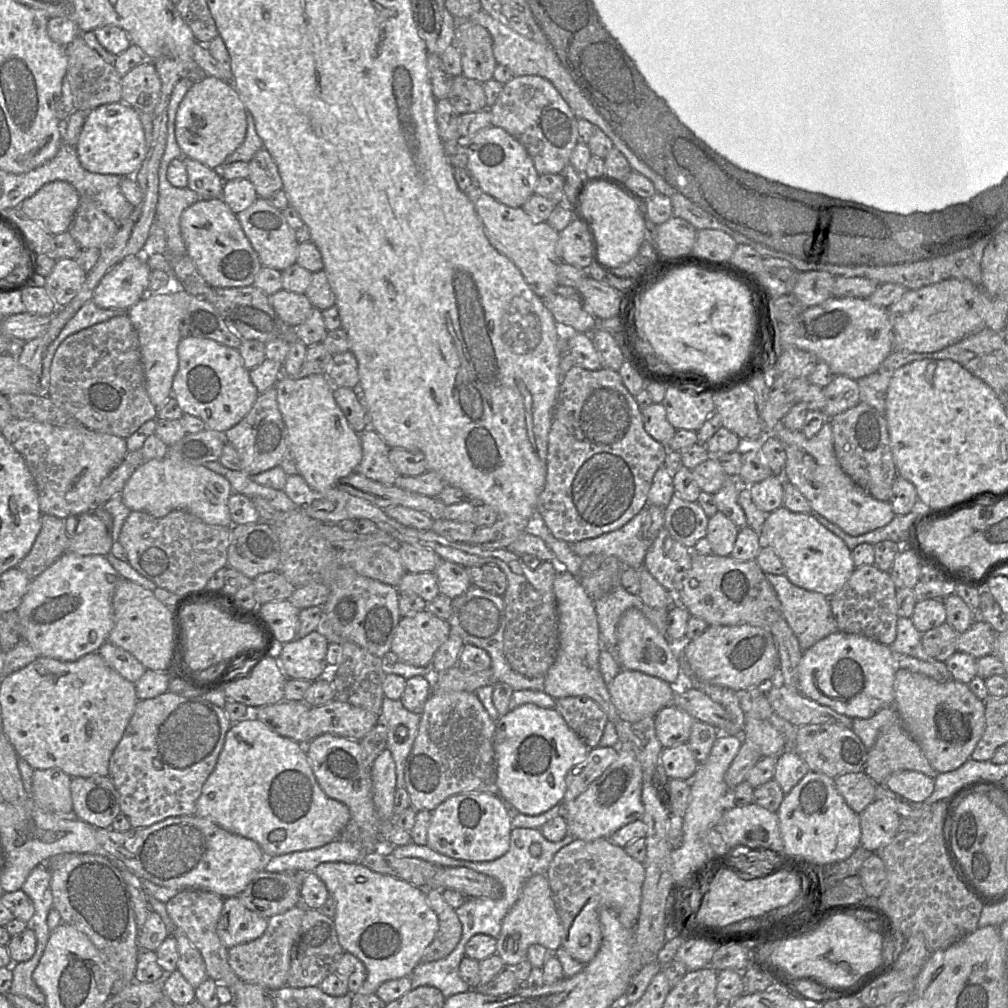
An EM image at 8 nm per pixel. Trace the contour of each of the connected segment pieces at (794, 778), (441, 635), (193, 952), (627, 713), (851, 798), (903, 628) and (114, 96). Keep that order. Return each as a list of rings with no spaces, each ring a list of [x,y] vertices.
[[[784,750],[778,757],[773,780],[775,780],[784,795],[809,772],[807,764],[793,750]]]
[[[427,609],[412,616],[401,617],[392,639],[390,656],[405,664],[430,666],[435,652],[451,632],[448,621]]]
[[[176,929],[172,936],[177,941],[179,954],[177,969],[188,983],[196,989],[209,977],[203,957],[181,930]]]
[[[625,669],[606,685],[620,718],[630,723],[654,717],[661,709],[670,706],[677,690],[675,684]]]
[[[848,773],[835,779],[838,793],[857,814],[875,800],[876,783],[865,773]]]
[[[899,617],[897,620],[896,639],[890,647],[896,655],[908,655],[932,664],[944,679],[951,680],[951,674],[945,662],[932,658],[924,651],[921,640],[922,634],[915,628],[911,618]]]
[[[81,35],[66,45],[65,52],[68,58],[66,75],[70,81],[75,109],[88,112],[103,104],[122,101],[122,76],[112,64],[109,64],[94,49],[89,47]]]

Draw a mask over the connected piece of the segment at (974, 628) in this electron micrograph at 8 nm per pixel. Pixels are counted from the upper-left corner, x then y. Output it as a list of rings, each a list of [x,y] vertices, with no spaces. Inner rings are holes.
[[[975,621],[957,639],[957,651],[973,656],[975,659],[989,655],[994,650],[996,632],[984,621]]]

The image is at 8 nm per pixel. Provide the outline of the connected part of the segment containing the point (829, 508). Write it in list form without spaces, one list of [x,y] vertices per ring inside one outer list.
[[[783,419],[782,423],[778,423],[776,430],[767,436],[775,436],[784,446],[786,463],[782,477],[804,495],[812,512],[820,514],[850,536],[860,536],[884,527],[894,518],[890,502],[873,498],[842,470],[834,452],[830,420],[826,420],[813,438],[805,437],[802,431],[787,429],[783,425]]]

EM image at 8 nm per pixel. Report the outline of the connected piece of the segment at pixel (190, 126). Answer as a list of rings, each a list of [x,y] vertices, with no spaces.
[[[203,76],[193,82],[180,102],[175,120],[175,137],[182,156],[218,170],[246,136],[245,105],[232,82]]]

